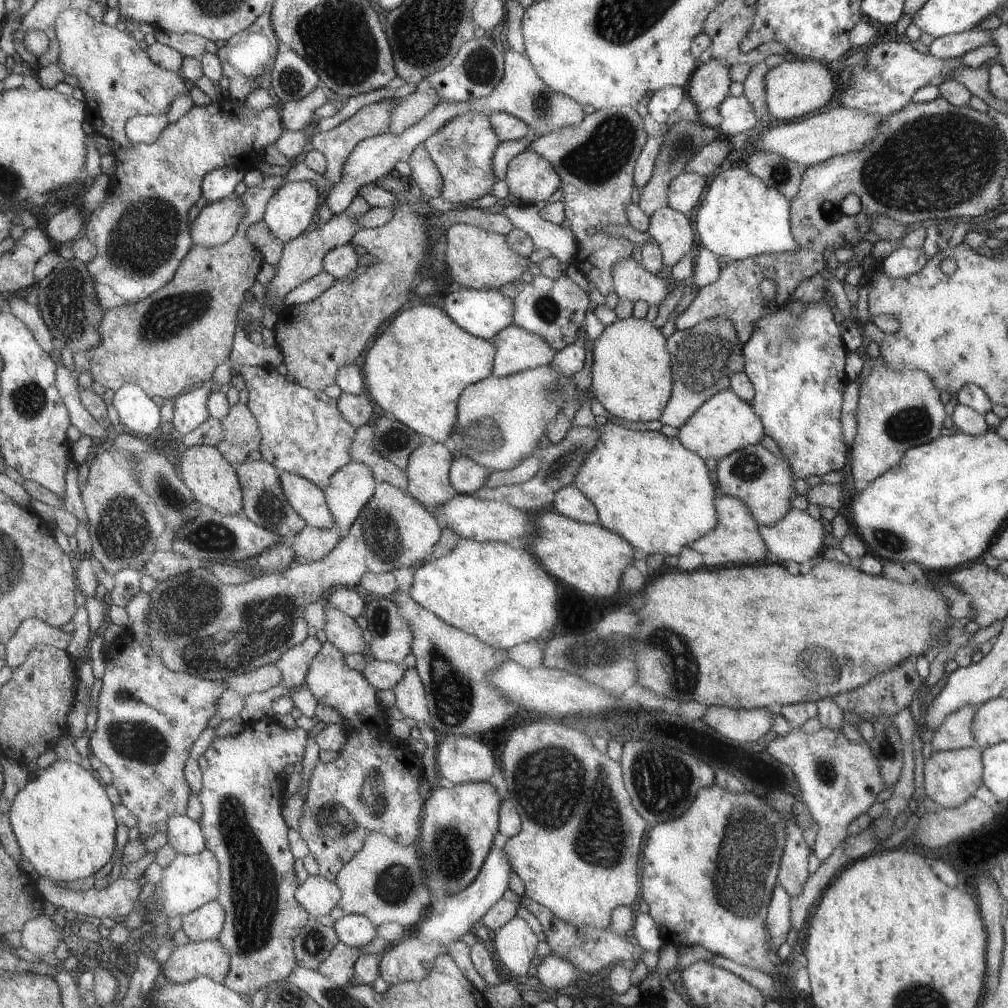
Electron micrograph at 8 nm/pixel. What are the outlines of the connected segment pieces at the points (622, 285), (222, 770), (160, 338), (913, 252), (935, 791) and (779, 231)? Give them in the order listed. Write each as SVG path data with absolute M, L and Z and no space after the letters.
M633 258L613 266L613 286L615 294L623 302L647 302L649 306L659 306L665 300L667 288L665 280L647 272L641 264L635 264Z
M265 716L257 722L247 722L243 732L237 736L217 738L209 750L201 756L199 766L203 772L203 790L199 800L203 802L201 826L207 838L207 850L215 852L221 862L221 894L219 902L227 908L227 926L221 934L221 944L231 952L233 966L227 976L227 986L245 998L257 990L267 988L273 982L287 980L297 968L299 958L295 954L295 938L307 922L313 918L311 912L297 900L299 880L293 874L295 856L289 846L289 826L281 814L285 804L283 784L287 780L285 768L305 758L309 732L303 728L283 728L275 718Z
M263 176L261 186L247 188L243 194L247 216L229 244L211 250L193 246L177 276L165 288L139 304L107 310L99 326L103 344L89 352L73 354L77 374L87 370L95 382L113 392L127 384L141 384L151 398L161 396L163 400L179 398L185 388L195 384L211 384L217 368L235 350L237 314L265 266L265 254L249 240L249 230L265 220L267 204L285 184L285 176Z
M897 248L885 260L881 260L881 268L889 278L897 280L921 272L927 260L929 258L921 252L921 248Z
M977 746L961 748L951 752L931 752L923 766L923 786L925 796L935 800L941 808L955 810L965 804L973 792L983 784L983 754Z
M745 166L729 168L711 180L695 214L695 230L703 248L729 260L797 250L797 242L791 236L791 200L767 186Z

